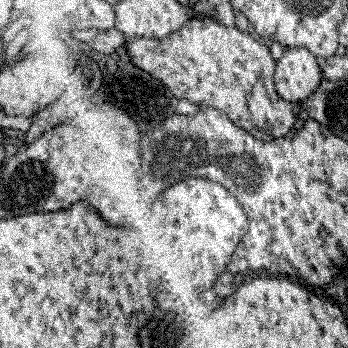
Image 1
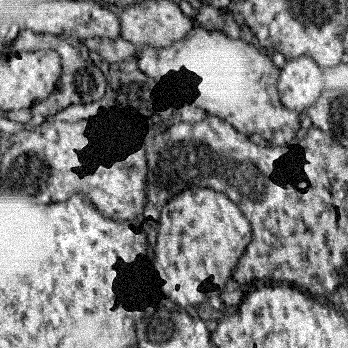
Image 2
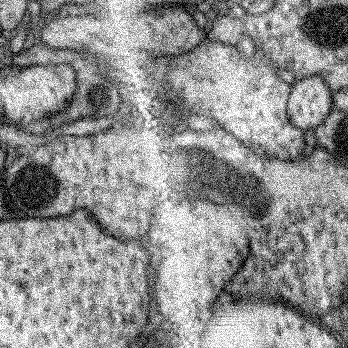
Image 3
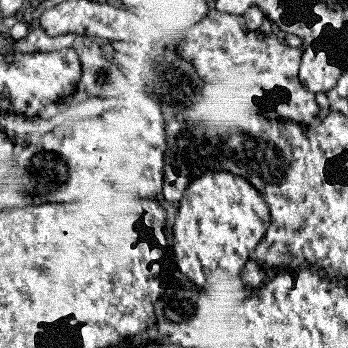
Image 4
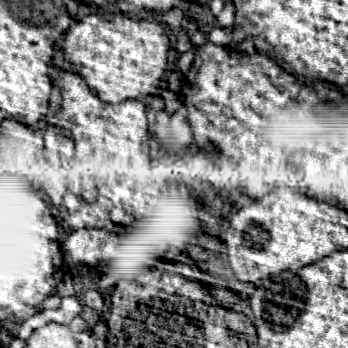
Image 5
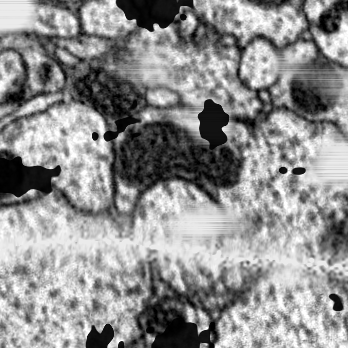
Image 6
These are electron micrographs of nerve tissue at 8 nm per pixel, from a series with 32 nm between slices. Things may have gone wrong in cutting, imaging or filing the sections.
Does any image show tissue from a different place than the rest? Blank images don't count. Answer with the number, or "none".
5

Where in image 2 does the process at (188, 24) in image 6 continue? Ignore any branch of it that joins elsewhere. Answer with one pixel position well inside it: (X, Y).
(231, 29)

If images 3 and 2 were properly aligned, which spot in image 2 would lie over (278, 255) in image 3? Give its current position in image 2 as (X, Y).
(281, 239)

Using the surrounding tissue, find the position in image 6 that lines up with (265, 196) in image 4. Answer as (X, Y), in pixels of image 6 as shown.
(217, 197)

